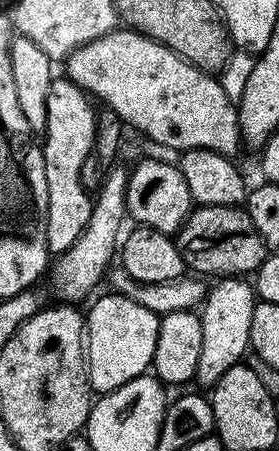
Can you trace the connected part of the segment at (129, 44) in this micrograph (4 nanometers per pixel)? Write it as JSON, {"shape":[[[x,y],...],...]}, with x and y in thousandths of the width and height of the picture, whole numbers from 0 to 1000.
{"shape":[[[409,67],[283,102],[226,149],[229,166],[294,204],[412,244],[437,277],[495,284],[591,328],[738,328],[824,350],[871,328],[849,233],[821,224],[781,171],[720,160],[566,89],[473,67]]]}

